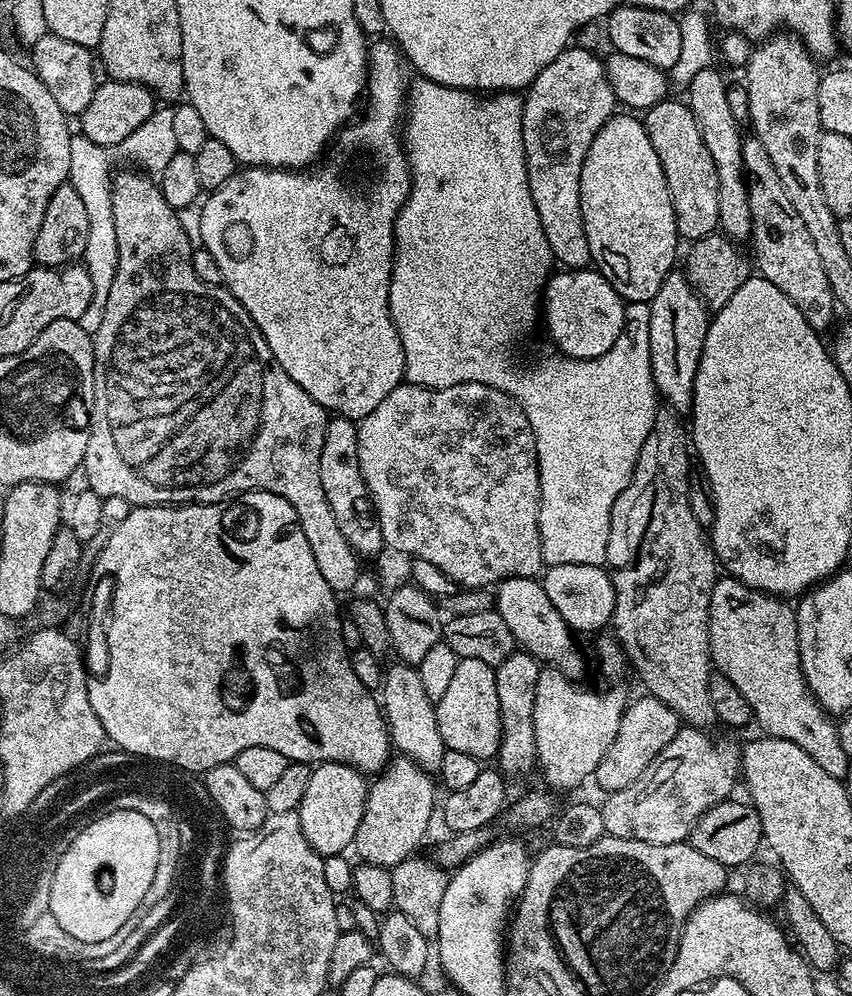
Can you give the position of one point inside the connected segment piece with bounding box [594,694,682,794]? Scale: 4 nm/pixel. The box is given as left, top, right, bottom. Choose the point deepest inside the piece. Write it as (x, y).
(647, 726)

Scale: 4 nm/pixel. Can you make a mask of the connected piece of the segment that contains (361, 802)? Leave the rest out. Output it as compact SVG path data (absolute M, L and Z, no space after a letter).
M321 762L313 767L310 786L306 786L298 811L302 834L306 834L306 842L310 842L317 854L322 857L339 856L353 847L362 814L366 810L369 787L365 773L349 764Z

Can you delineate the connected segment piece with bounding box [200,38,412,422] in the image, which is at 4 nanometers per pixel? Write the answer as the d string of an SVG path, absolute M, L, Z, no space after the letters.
M377 39L368 50L368 83L362 115L353 119L333 139L319 166L312 166L307 170L241 167L223 186L215 189L209 195L212 197L208 201L205 199L200 208L202 214L200 244L206 250L210 250L210 254L214 254L214 262L222 266L224 284L232 296L242 302L250 318L254 318L274 358L278 358L278 366L282 366L282 370L286 370L286 374L290 374L290 378L294 378L294 382L298 382L298 386L302 386L302 390L306 390L310 398L314 398L314 402L318 402L323 408L327 408L329 413L357 422L368 416L370 410L374 410L374 406L378 406L378 402L382 402L382 398L386 398L386 394L390 394L390 390L394 390L404 380L404 351L388 309L388 295L392 277L392 259L396 253L396 215L400 213L401 206L408 201L412 189L412 174L408 171L408 153L401 143L400 133L402 121L406 116L406 101L410 87L408 72L410 73L410 65L399 47L391 39Z

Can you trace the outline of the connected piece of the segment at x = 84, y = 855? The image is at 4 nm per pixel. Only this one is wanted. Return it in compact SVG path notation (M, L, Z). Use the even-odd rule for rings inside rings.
M127 808L126 810L105 811L105 816L100 816L97 820L92 820L88 825L81 827L72 837L69 848L61 855L57 862L56 869L53 874L53 881L50 890L52 891L52 907L51 912L62 926L62 930L70 934L71 938L84 940L98 940L109 938L112 934L117 933L121 929L122 924L130 918L131 914L136 910L142 902L142 898L146 895L146 890L154 882L154 870L158 870L158 862L160 861L160 843L158 842L158 830L154 830L150 818L146 818L146 814L138 814L138 810Z

